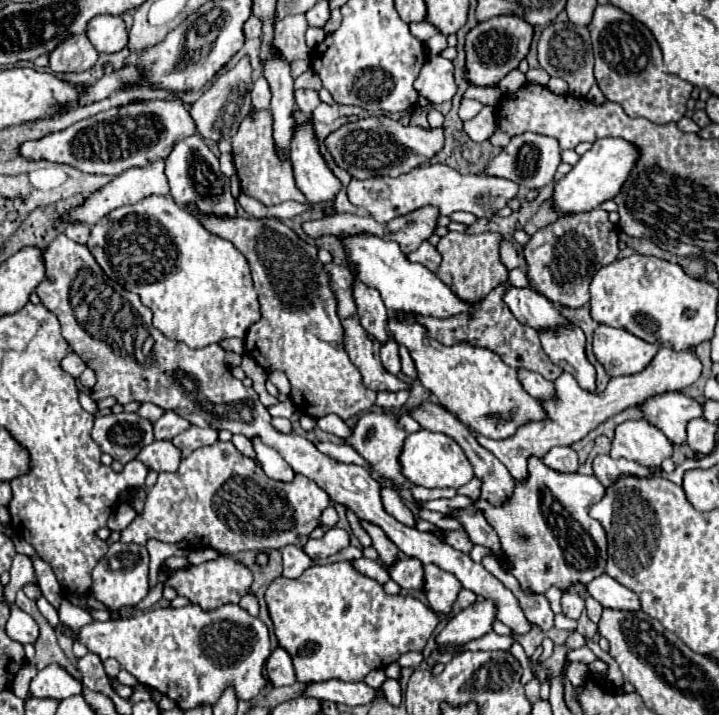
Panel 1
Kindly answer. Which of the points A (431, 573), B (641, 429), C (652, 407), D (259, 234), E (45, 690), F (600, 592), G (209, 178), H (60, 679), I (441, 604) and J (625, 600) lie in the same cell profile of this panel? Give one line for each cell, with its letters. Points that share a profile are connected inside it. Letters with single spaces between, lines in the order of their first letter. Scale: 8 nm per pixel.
A I
B
C
D
E H
F J
G

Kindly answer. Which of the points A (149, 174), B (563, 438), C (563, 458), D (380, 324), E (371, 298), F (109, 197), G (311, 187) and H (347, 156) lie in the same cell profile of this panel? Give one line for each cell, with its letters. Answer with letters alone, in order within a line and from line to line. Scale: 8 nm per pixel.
A F
B
C
D E
G
H

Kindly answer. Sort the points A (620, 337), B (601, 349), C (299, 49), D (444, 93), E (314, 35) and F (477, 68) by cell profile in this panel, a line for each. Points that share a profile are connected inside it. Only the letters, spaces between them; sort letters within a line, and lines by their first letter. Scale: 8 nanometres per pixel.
A B
C
D
E
F

